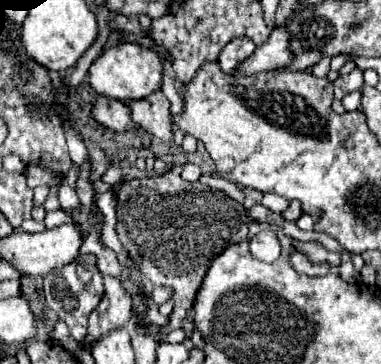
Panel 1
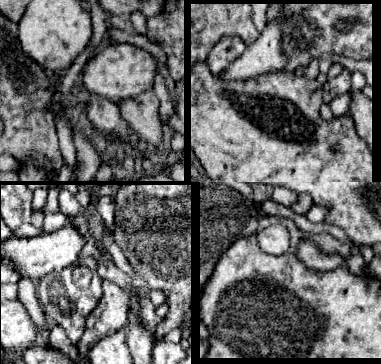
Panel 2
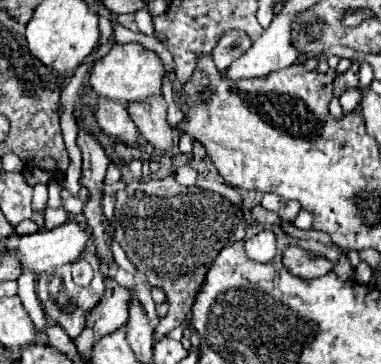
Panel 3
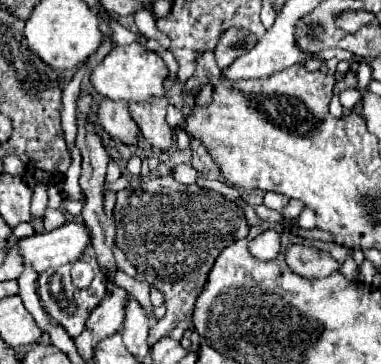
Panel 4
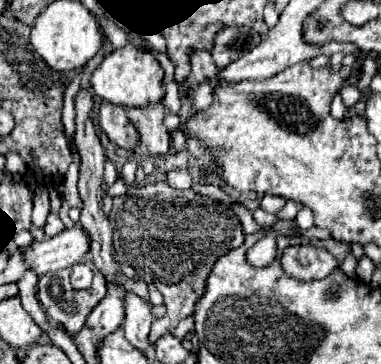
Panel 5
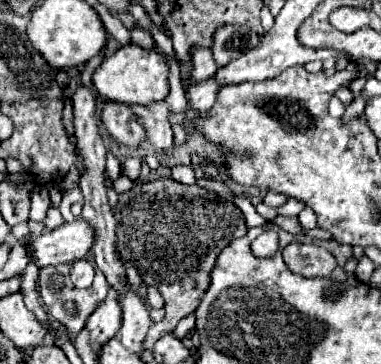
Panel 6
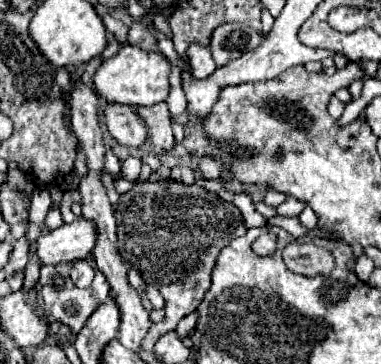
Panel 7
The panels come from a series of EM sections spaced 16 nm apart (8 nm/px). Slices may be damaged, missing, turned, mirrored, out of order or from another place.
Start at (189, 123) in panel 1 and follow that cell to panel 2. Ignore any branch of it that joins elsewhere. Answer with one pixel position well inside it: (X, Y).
(264, 137)

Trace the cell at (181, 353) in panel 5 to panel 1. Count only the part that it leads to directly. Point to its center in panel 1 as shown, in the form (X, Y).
(169, 357)

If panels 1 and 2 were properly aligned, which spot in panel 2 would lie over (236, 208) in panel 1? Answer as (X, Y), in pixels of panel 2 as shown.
(246, 203)

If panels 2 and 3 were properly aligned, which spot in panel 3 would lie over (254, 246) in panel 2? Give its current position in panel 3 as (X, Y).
(242, 254)

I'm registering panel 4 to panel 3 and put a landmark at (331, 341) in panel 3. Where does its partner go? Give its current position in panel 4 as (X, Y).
(335, 341)

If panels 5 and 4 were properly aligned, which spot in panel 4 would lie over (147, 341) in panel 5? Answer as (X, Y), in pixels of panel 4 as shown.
(144, 346)

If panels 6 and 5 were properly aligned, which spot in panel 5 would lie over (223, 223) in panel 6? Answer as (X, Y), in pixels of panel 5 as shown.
(218, 232)

